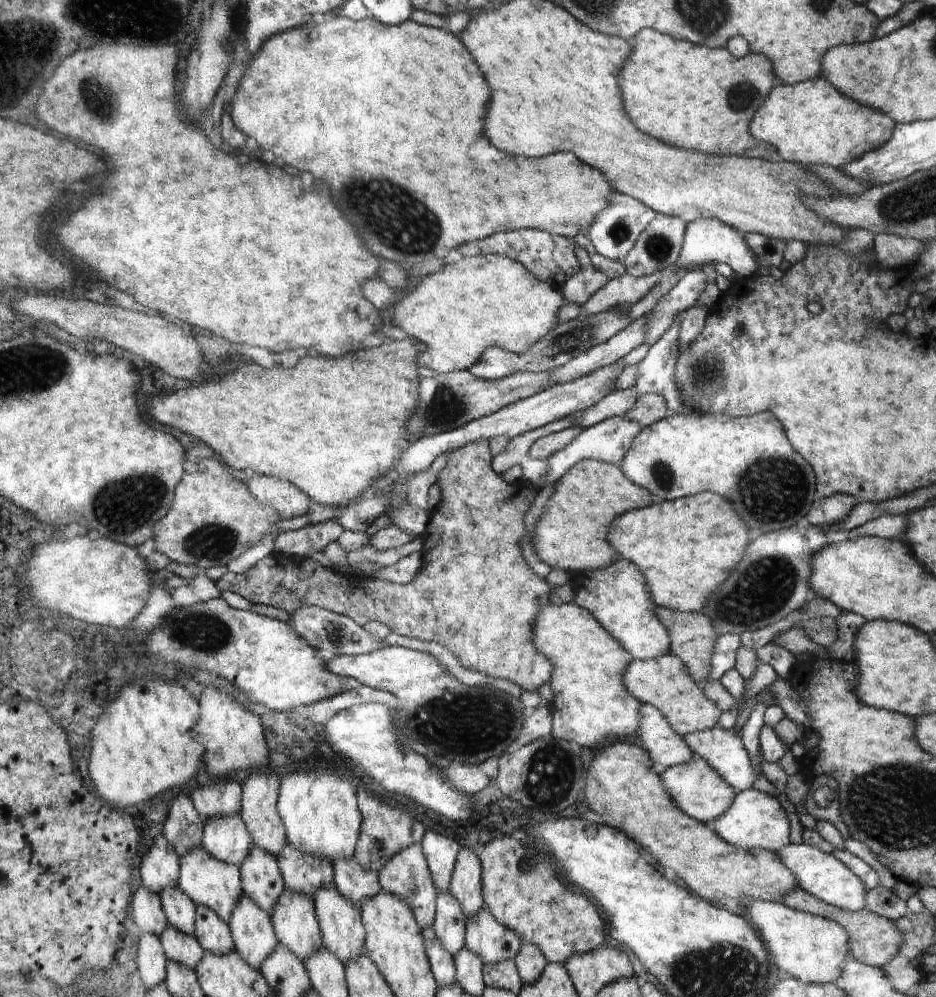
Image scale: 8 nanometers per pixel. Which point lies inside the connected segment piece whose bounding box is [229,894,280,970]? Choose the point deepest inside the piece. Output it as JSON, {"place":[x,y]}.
{"place":[252,927]}

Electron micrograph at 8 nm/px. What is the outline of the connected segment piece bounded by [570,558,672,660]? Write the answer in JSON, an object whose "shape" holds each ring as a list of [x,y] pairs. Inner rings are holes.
{"shape":[[[617,559],[606,568],[596,568],[587,572],[570,574],[570,585],[575,589],[574,603],[593,614],[594,620],[601,625],[633,657],[633,659],[647,660],[668,655],[672,647],[672,637],[669,630],[657,618],[657,605],[654,604],[645,577],[636,565],[628,560]]]}

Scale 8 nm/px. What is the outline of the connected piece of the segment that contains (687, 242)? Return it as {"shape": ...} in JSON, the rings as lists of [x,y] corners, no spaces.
{"shape":[[[701,218],[685,227],[685,237],[676,264],[664,270],[688,268],[702,268],[703,264],[720,263],[728,264],[738,277],[749,277],[759,273],[755,254],[747,248],[742,236],[734,227],[725,225],[718,219]]]}

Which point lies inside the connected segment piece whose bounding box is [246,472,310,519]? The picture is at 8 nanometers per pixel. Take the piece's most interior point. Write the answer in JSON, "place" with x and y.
{"place":[284,496]}

